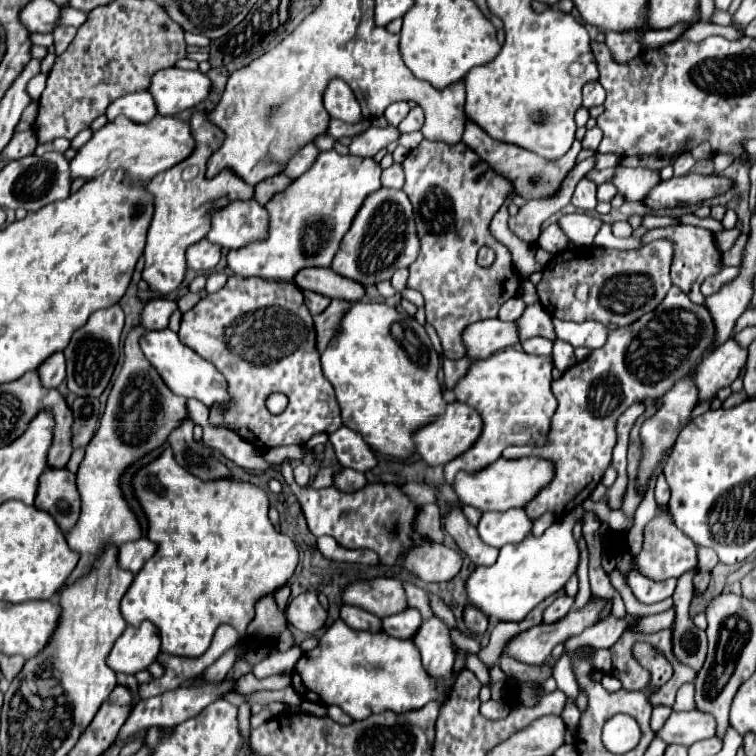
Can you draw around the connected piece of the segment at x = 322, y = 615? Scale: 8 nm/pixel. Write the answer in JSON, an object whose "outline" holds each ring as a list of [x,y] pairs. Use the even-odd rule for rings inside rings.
{"outline":[[[301,593],[287,605],[285,613],[289,623],[307,635],[317,633],[327,623],[327,611],[321,607],[317,593]]]}

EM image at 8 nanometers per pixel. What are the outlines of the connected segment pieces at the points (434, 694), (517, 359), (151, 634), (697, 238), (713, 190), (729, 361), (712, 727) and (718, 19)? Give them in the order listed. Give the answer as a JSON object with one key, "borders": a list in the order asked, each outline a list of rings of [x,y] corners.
{"borders":[[[[337,619],[319,639],[319,645],[303,653],[291,679],[293,689],[301,695],[301,699],[319,705],[337,705],[355,721],[361,721],[383,711],[417,711],[431,701],[443,705],[453,691],[457,675],[465,669],[465,657],[467,651],[459,649],[451,677],[435,679],[423,669],[419,651],[413,651],[413,641],[393,639],[387,633],[357,631],[351,629],[343,619]]],[[[503,349],[487,359],[479,359],[477,365],[457,383],[453,393],[457,401],[473,405],[483,417],[483,433],[479,441],[457,459],[445,465],[445,483],[453,487],[453,479],[459,471],[475,473],[495,463],[503,449],[509,445],[543,445],[547,441],[549,423],[557,409],[557,399],[551,391],[553,359],[541,355],[529,355],[515,349]]],[[[141,623],[139,627],[127,627],[115,641],[107,665],[115,673],[135,675],[147,669],[159,655],[161,639],[157,639],[157,629],[151,623]]],[[[675,225],[675,227],[663,227],[663,229],[651,229],[643,235],[643,243],[651,243],[655,239],[669,239],[673,243],[673,263],[671,263],[671,281],[673,285],[677,285],[693,303],[701,305],[703,303],[703,295],[699,291],[701,283],[709,277],[715,275],[723,269],[721,265],[721,253],[715,245],[713,233],[701,227],[693,227],[693,225]]],[[[689,173],[683,177],[671,177],[669,181],[657,183],[643,203],[651,209],[659,207],[679,207],[679,205],[697,205],[707,199],[717,197],[719,193],[727,191],[731,181],[719,175],[697,175]]],[[[729,339],[725,345],[711,351],[711,355],[699,363],[693,375],[701,397],[699,401],[713,399],[721,387],[729,387],[739,377],[745,361],[747,349],[735,339]]],[[[693,709],[683,713],[671,713],[663,729],[657,733],[665,743],[693,745],[695,741],[703,741],[717,735],[717,723],[711,713]]],[[[717,11],[711,18],[711,22],[723,26],[732,26],[737,30],[743,31],[744,27],[740,24],[734,23],[732,16],[728,11]]]]}

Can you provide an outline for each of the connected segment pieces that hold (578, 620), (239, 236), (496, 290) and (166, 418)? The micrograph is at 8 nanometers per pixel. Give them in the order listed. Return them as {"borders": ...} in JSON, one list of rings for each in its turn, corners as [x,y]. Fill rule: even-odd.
{"borders":[[[[595,599],[589,601],[581,611],[569,611],[569,615],[557,623],[541,623],[533,629],[523,631],[507,643],[507,655],[527,665],[541,665],[551,655],[551,649],[557,643],[565,641],[567,637],[579,635],[583,629],[595,625],[603,605],[605,599]]],[[[257,201],[229,203],[213,215],[209,241],[219,243],[225,251],[243,249],[269,237],[269,213]]],[[[423,139],[419,147],[407,153],[403,171],[403,191],[413,203],[421,243],[415,263],[409,265],[407,289],[417,289],[425,297],[427,323],[435,327],[443,343],[443,355],[447,359],[461,359],[467,355],[461,339],[463,329],[471,323],[497,317],[501,303],[519,295],[521,277],[515,273],[509,249],[489,231],[493,215],[513,187],[501,175],[489,171],[463,143],[447,145]],[[483,245],[497,253],[489,269],[477,265],[477,251]]],[[[137,325],[129,331],[125,339],[125,361],[123,367],[111,387],[107,397],[105,413],[101,417],[101,425],[85,449],[85,459],[77,471],[77,489],[81,495],[81,515],[77,525],[67,533],[67,543],[73,551],[81,555],[79,565],[75,567],[73,575],[69,577],[67,585],[75,579],[85,575],[97,553],[101,553],[103,543],[125,543],[139,539],[141,525],[137,515],[131,511],[123,489],[121,489],[121,475],[139,459],[143,459],[153,449],[161,447],[173,427],[179,427],[183,421],[189,419],[187,399],[175,395],[155,371],[153,365],[147,363],[139,339],[147,333],[143,325]]]]}

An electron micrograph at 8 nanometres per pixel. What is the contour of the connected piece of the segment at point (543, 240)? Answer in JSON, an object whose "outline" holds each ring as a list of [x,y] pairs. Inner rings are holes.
{"outline":[[[549,225],[549,227],[541,233],[541,237],[539,237],[537,243],[539,243],[539,247],[543,247],[543,249],[549,251],[551,255],[555,255],[555,253],[567,249],[571,241],[569,241],[569,237],[561,231],[559,225]]]}

